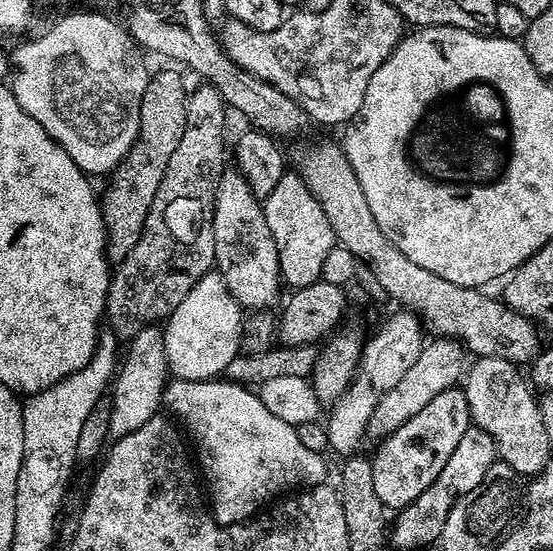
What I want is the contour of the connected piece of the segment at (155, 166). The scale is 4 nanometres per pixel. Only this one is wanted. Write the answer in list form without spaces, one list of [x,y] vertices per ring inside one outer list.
[[[171,69],[152,72],[148,76],[145,95],[141,99],[137,139],[123,162],[110,174],[111,182],[107,190],[101,193],[103,222],[107,228],[108,262],[118,263],[126,259],[129,251],[133,251],[137,239],[141,239],[153,195],[157,195],[165,167],[169,167],[169,158],[173,156],[173,151],[177,151],[177,143],[181,143],[181,134],[185,131],[188,92],[188,86],[183,86],[182,75]]]

